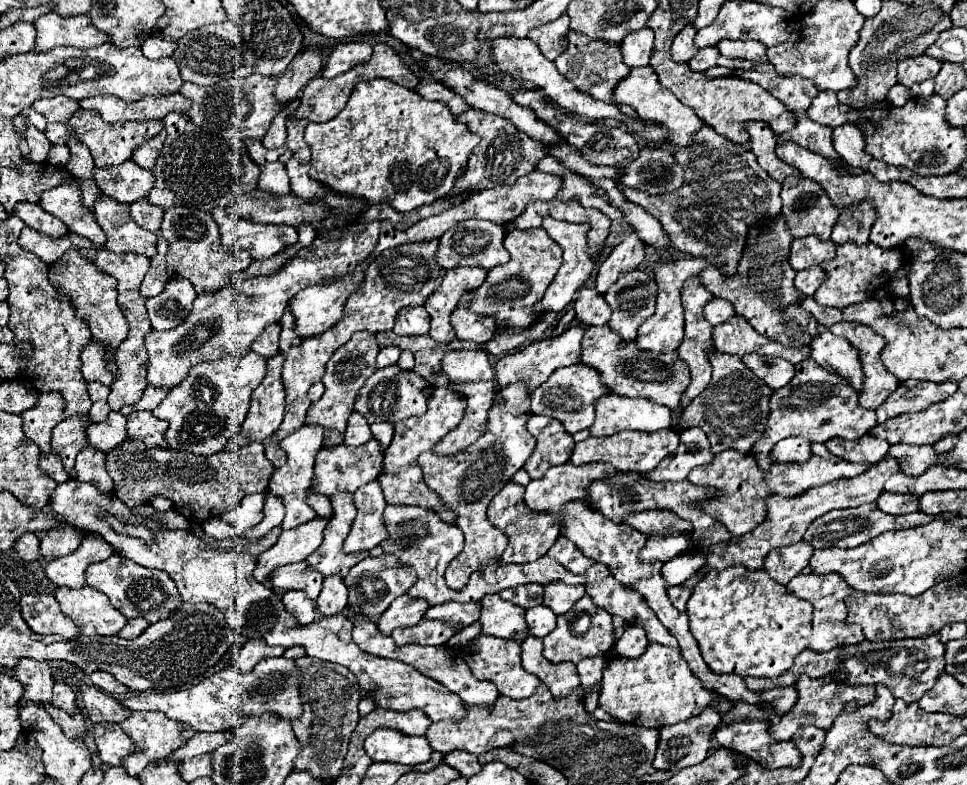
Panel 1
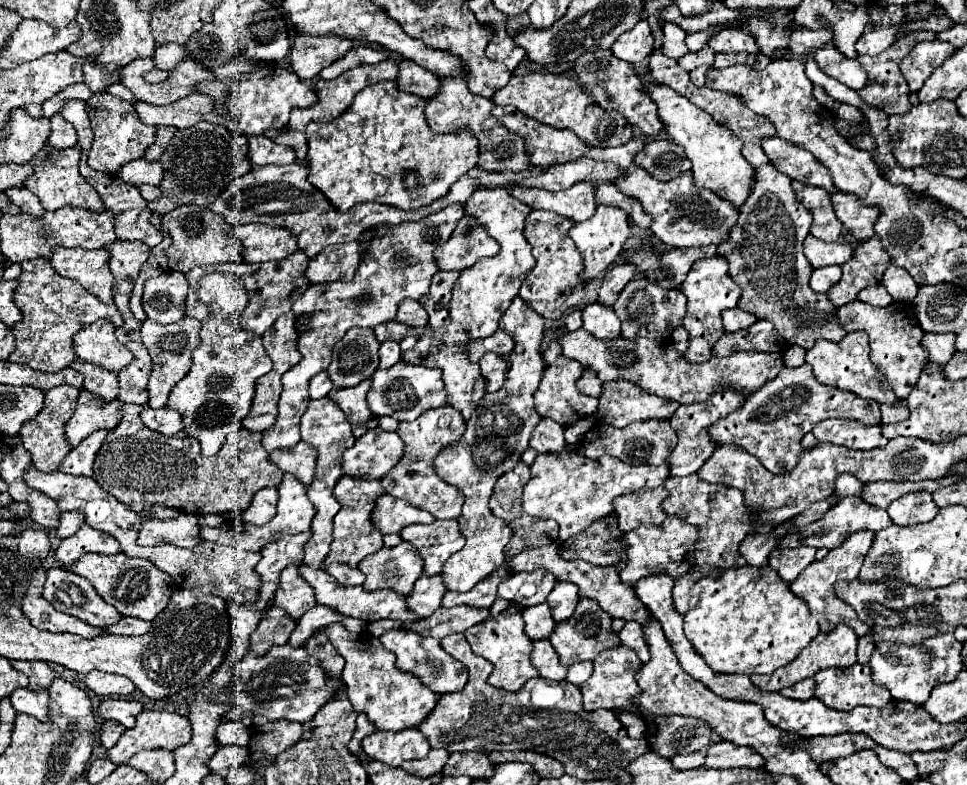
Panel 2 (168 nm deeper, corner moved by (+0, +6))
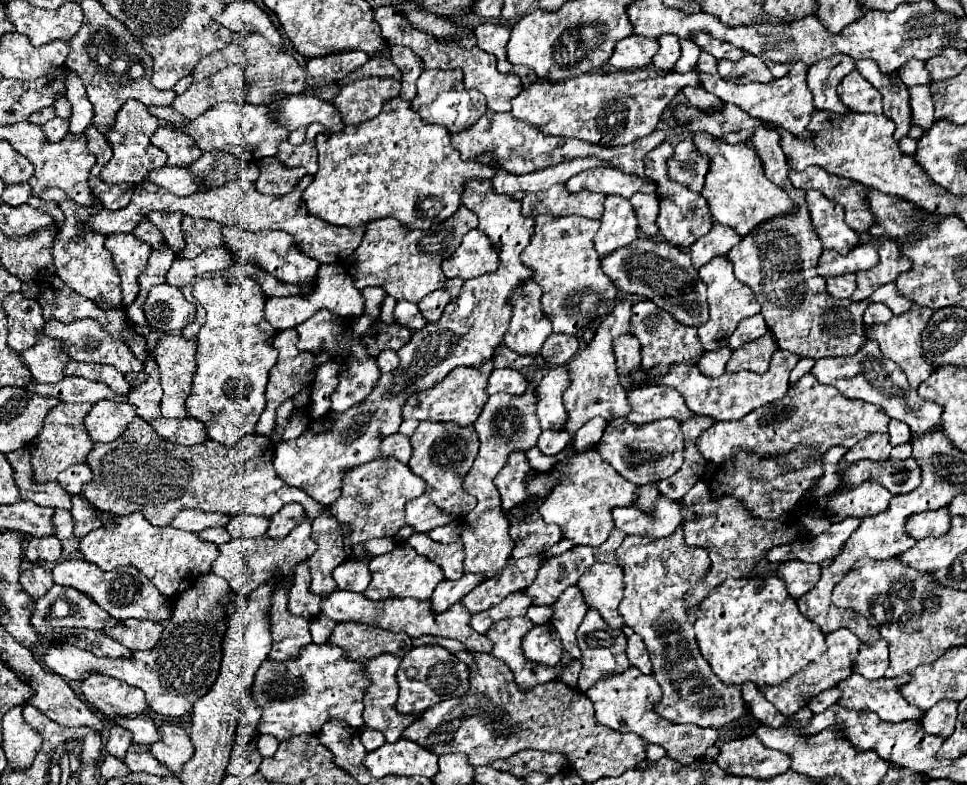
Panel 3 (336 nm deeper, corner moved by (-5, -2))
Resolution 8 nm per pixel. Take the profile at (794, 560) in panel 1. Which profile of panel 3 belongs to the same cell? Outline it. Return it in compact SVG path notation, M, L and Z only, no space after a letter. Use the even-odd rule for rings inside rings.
M787 561L781 563L777 577L781 577L787 583L787 591L793 595L793 599L803 597L807 591L815 587L819 581L821 567L815 563L803 563L803 561Z

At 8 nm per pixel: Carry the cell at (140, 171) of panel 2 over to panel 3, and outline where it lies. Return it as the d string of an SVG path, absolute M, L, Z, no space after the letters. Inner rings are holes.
M163 167L163 169L151 171L149 181L181 197L193 195L201 189L201 181L185 167Z

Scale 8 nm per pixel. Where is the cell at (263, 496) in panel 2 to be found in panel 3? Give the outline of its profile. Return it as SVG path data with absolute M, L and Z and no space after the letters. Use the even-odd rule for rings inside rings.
M297 503L293 505L285 505L279 513L275 513L271 517L271 525L267 529L267 535L271 539L285 539L291 531L291 527L295 527L295 523L299 523L299 519L303 519L305 509Z

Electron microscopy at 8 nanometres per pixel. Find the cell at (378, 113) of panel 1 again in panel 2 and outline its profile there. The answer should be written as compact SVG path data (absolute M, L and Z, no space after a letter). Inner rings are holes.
M382 81L370 87L364 87L342 115L330 123L308 123L308 179L318 187L338 211L348 211L356 203L386 203L398 209L416 209L430 205L438 197L446 195L466 171L478 163L478 139L470 131L452 131L452 133L434 133L430 131L424 109L428 99L414 93L400 91L396 81Z

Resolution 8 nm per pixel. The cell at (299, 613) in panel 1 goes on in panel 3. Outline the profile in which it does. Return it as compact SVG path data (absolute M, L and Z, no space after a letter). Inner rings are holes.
M303 561L297 565L295 569L295 577L293 577L293 587L289 591L289 611L293 615L301 615L307 619L313 619L315 615L319 615L319 603L321 597L313 595L309 591L311 585L311 575L309 575L309 563Z

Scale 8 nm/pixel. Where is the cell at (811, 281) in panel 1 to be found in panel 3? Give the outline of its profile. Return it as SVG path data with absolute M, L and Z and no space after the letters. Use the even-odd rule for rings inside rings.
M841 275L841 277L831 277L827 279L827 291L835 299L847 299L855 291L855 275Z

